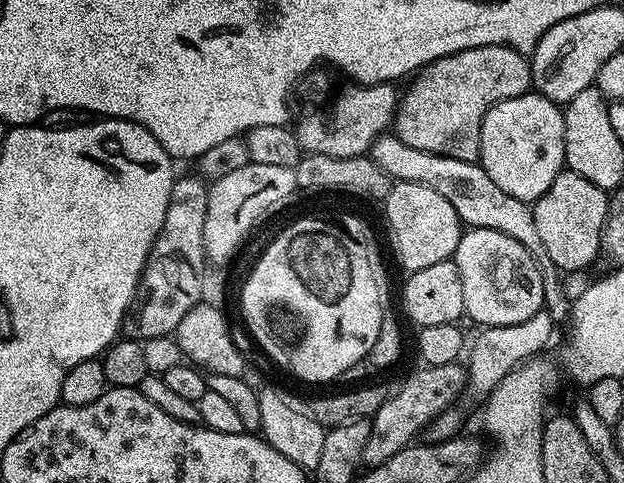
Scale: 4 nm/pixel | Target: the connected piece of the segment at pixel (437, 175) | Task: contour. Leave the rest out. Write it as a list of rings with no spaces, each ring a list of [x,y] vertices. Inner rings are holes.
[[[389,131],[379,137],[372,144],[370,156],[373,163],[393,182],[405,181],[418,183],[422,187],[430,187],[430,191],[438,191],[454,207],[461,222],[468,229],[497,229],[502,235],[510,235],[526,251],[530,251],[532,260],[536,262],[536,270],[542,275],[542,291],[544,292],[544,309],[548,311],[556,323],[567,322],[570,317],[570,293],[564,290],[560,282],[561,270],[557,269],[554,259],[546,251],[542,239],[538,235],[532,205],[522,199],[514,199],[514,195],[506,195],[490,175],[474,161],[454,159],[450,155],[434,155],[430,151],[418,151],[418,147],[406,147],[402,139],[398,139],[395,132]]]

